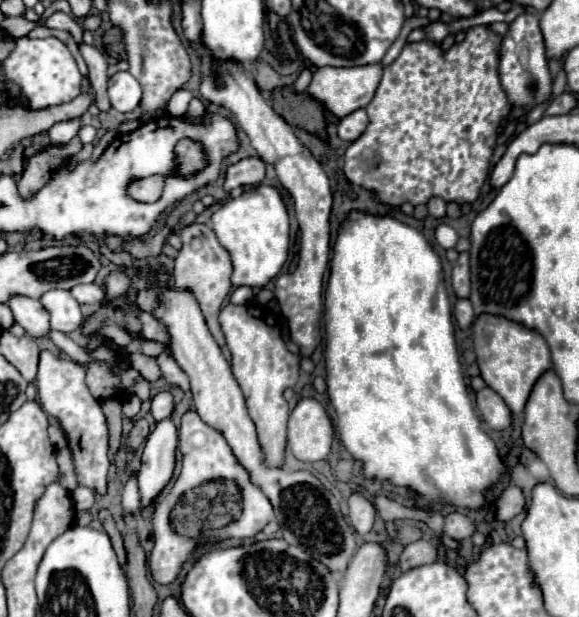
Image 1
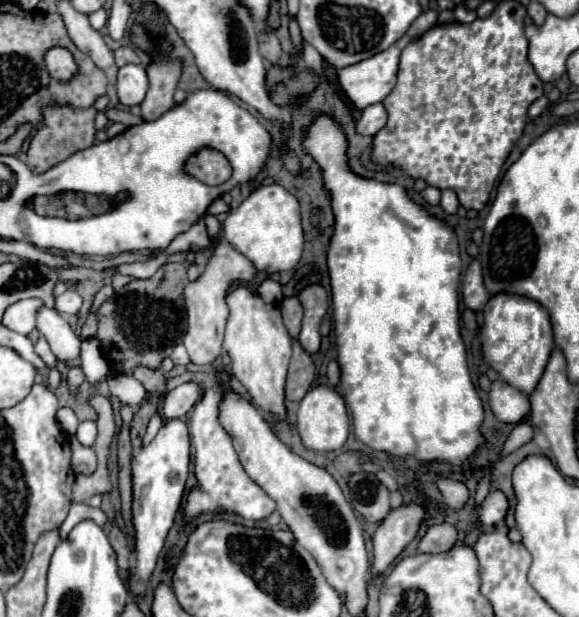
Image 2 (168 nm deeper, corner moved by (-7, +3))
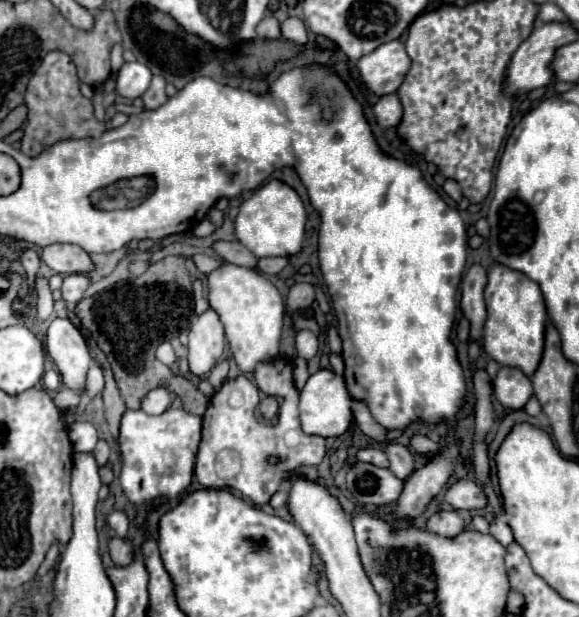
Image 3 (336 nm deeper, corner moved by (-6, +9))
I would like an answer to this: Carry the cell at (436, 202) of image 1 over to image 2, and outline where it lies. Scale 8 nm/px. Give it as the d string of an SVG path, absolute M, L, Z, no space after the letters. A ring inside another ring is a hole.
M443 191L443 195L441 195L441 207L443 207L447 213L457 213L457 207L459 207L457 195L455 195L453 191Z

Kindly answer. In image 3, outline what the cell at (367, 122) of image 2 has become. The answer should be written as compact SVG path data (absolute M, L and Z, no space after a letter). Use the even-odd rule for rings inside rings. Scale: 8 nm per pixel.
M384 95L378 99L378 103L372 107L376 123L382 127L396 127L400 123L400 115L402 115L402 107L398 97L392 95Z

